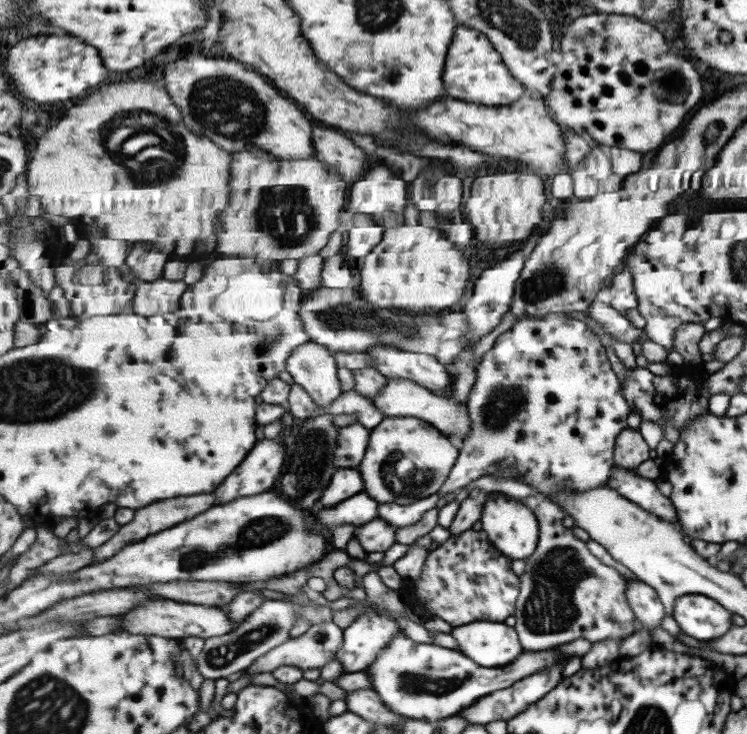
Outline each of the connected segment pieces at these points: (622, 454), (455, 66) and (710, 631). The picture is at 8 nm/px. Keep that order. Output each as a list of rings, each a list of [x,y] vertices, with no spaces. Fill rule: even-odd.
[[[628,427],[616,442],[614,457],[616,464],[625,469],[636,469],[651,459],[651,452],[645,437],[636,429]]]
[[[459,26],[453,36],[453,48],[449,48],[449,60],[445,66],[445,90],[467,102],[475,104],[491,104],[491,106],[505,106],[516,103],[523,96],[525,86],[517,82],[501,54],[493,48],[491,42],[487,42],[487,36],[483,32]]]
[[[701,593],[683,595],[675,603],[674,620],[681,632],[697,641],[712,641],[729,630],[731,611]]]

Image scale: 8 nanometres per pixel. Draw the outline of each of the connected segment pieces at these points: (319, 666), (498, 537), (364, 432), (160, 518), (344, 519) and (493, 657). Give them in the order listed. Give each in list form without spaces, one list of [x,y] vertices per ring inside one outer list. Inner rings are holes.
[[[321,621],[315,623],[312,628],[302,636],[297,638],[290,638],[287,642],[273,648],[264,656],[261,656],[251,667],[245,671],[245,675],[249,673],[273,673],[281,666],[295,666],[299,669],[306,671],[309,669],[321,670],[329,665],[331,660],[336,660],[337,652],[340,651],[341,646],[344,644],[344,625],[333,621]]]
[[[492,492],[484,498],[485,512],[481,516],[483,530],[488,532],[492,543],[505,556],[526,562],[535,554],[540,540],[540,520],[537,518],[536,512],[533,512],[528,505],[505,494]]]
[[[359,422],[340,428],[334,462],[337,468],[358,468],[369,449],[370,432]]]
[[[213,494],[179,496],[179,498],[169,498],[169,500],[161,500],[161,502],[149,504],[149,506],[145,506],[145,508],[137,510],[137,516],[133,518],[133,522],[122,525],[121,530],[115,534],[111,540],[108,540],[103,546],[98,546],[94,549],[93,560],[91,560],[89,565],[97,565],[97,563],[105,562],[107,558],[115,556],[119,550],[123,549],[125,544],[133,544],[133,542],[137,542],[137,540],[143,540],[143,538],[151,536],[151,534],[163,532],[163,530],[167,530],[167,528],[173,528],[173,526],[177,526],[177,524],[181,524],[181,522],[185,522],[185,520],[189,520],[189,518],[195,518],[195,516],[207,512],[213,504],[215,504],[215,496],[213,496]]]
[[[367,492],[355,494],[346,498],[343,502],[333,505],[317,514],[317,524],[328,533],[341,526],[341,524],[353,524],[355,526],[367,524],[377,516],[379,502],[373,500]]]
[[[479,620],[452,629],[460,650],[469,659],[487,668],[513,664],[523,654],[523,644],[514,627],[491,620]]]

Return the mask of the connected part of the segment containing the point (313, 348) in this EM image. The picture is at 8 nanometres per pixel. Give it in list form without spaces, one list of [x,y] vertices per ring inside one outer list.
[[[313,341],[297,347],[287,362],[292,380],[311,394],[322,412],[343,394],[339,369],[333,352]]]

